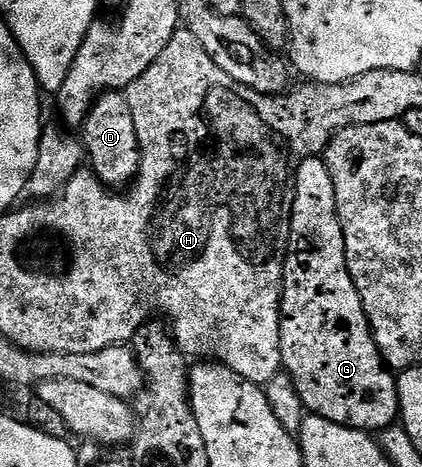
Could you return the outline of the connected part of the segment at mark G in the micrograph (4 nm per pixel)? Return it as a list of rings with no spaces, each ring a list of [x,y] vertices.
[[[320,157],[298,163],[294,172],[292,224],[288,253],[284,257],[284,290],[280,293],[280,352],[284,358],[283,370],[294,381],[298,397],[302,397],[311,414],[369,433],[383,432],[397,422],[400,413],[398,379],[376,348],[372,327],[348,272],[342,225],[336,212],[334,181]]]

